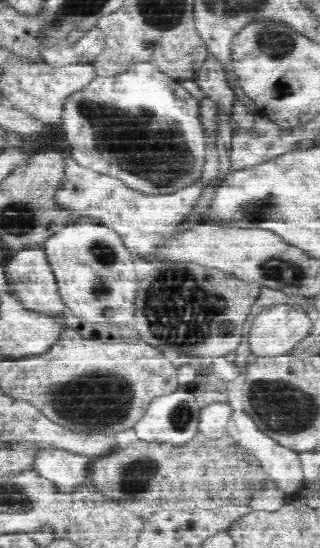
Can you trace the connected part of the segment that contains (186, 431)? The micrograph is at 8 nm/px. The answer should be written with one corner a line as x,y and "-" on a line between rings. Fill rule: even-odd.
180,386
168,395
154,398
146,415
135,423
134,429
140,440
166,442
179,446
192,441
197,436
202,409
191,387

